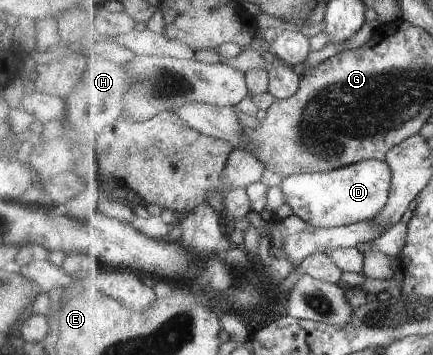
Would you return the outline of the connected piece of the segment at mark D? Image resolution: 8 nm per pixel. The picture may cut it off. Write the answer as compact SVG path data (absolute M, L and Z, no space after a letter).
M364 160L325 174L292 174L284 178L280 187L294 214L318 228L337 228L377 219L387 207L392 180L393 173L387 161Z

